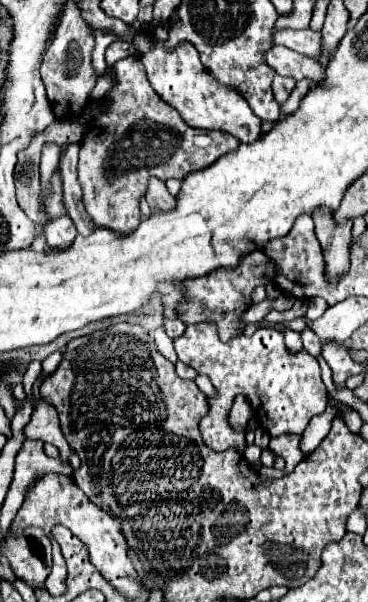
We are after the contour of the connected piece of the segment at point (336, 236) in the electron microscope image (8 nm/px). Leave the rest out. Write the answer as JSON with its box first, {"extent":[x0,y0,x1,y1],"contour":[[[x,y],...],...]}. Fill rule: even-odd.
{"extent":[312,211,352,281],"contour":[[[316,211],[312,215],[316,223],[316,237],[322,245],[326,261],[326,279],[334,281],[350,269],[350,229],[352,223],[336,223],[332,211]]]}

